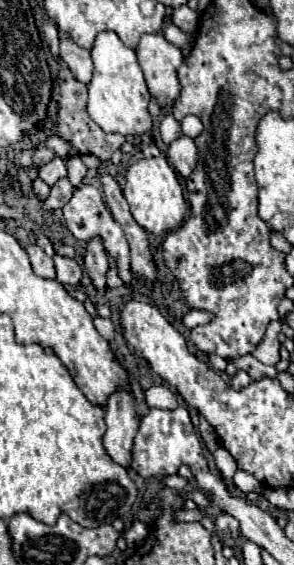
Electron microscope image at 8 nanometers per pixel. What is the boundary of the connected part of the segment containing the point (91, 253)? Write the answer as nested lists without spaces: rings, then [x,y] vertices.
[[[92,237],[86,245],[86,255],[84,255],[84,269],[92,277],[92,283],[98,291],[106,289],[106,271],[108,271],[108,253],[104,251],[102,239]]]

